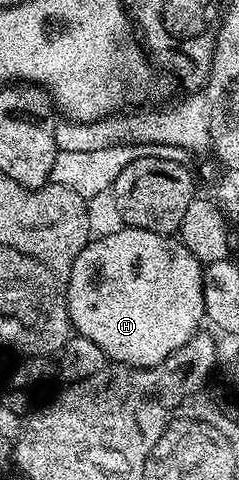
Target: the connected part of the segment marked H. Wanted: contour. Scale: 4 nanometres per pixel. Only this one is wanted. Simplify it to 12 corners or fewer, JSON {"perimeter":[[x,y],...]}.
{"perimeter":[[122,227],[79,251],[69,324],[149,369],[206,320],[201,262]]}

